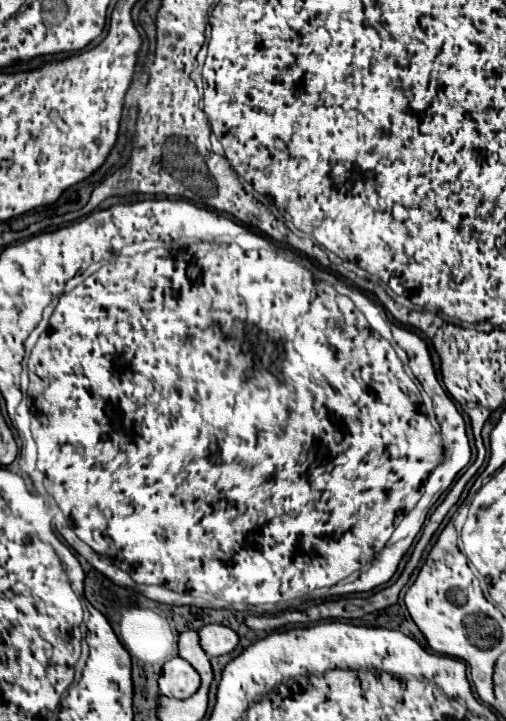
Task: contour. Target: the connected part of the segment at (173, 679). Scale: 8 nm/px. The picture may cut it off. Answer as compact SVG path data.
M176 656L164 664L158 684L160 684L160 694L182 700L182 698L190 698L198 690L200 676L194 668L190 668L190 664L178 660Z

